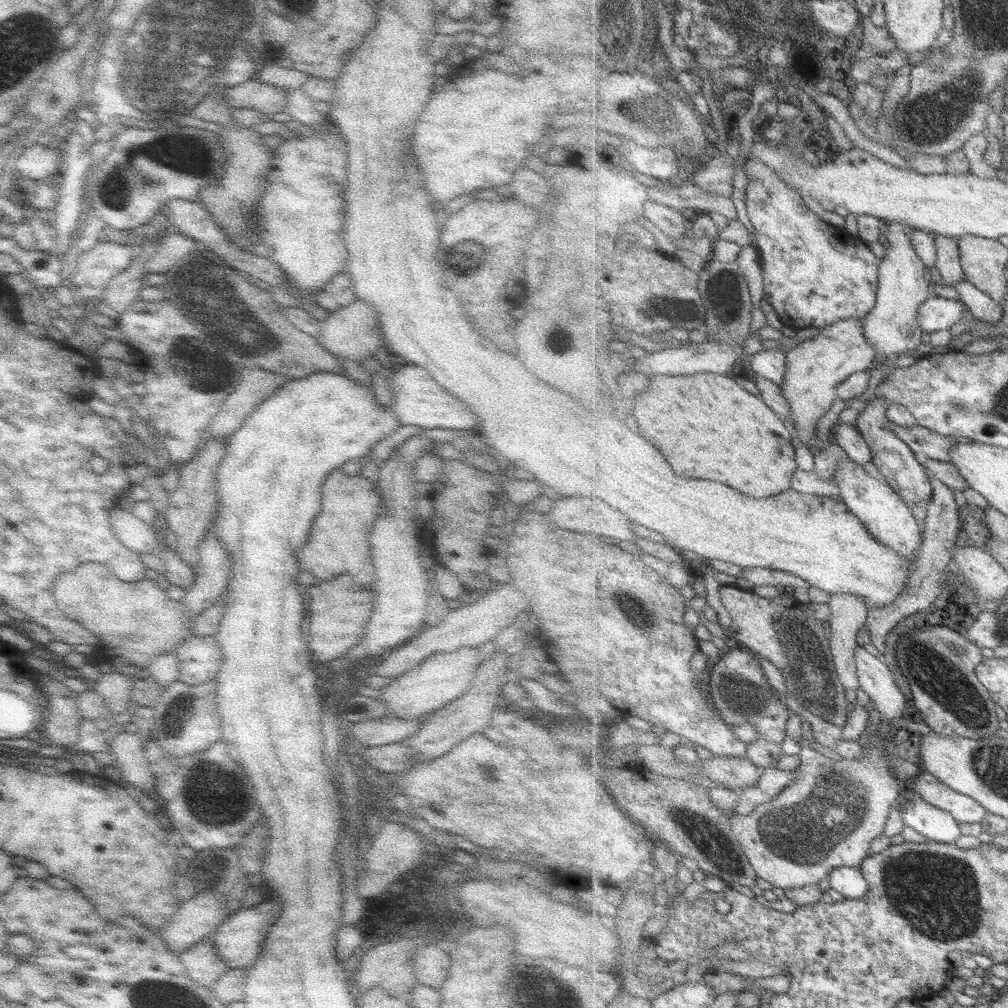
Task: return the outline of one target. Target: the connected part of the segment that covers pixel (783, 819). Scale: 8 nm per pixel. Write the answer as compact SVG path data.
M882 728L880 737L874 736L862 740L864 757L862 759L842 761L820 754L819 747L804 746L800 753L800 764L795 781L780 792L776 800L761 804L752 814L730 814L734 832L743 842L760 878L767 880L774 887L784 890L818 885L824 878L840 867L860 868L872 855L872 843L884 835L891 818L894 805L900 794L905 791L899 778L891 771L890 755L886 751L886 742L895 737L896 730Z

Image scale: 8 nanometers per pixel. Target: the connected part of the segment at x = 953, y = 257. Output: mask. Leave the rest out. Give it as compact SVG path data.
M943 235L936 236L938 246L937 275L939 281L947 286L956 288L956 283L962 283L967 278L960 254L958 240Z

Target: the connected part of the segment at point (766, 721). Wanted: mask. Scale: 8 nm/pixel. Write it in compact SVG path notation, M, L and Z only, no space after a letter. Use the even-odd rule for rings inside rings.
M730 642L730 651L724 653L706 680L707 692L714 706L732 726L750 722L757 728L760 740L784 744L792 712L780 699L781 694L768 682L760 661L733 642Z

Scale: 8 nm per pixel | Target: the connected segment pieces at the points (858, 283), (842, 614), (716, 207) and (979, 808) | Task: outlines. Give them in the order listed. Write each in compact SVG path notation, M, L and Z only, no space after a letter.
M750 158L743 161L743 170L748 174L750 178L747 188L747 209L749 211L749 218L756 229L756 241L758 241L758 254L763 271L764 277L764 294L766 300L770 302L773 308L779 315L780 320L787 325L795 329L810 328L815 326L816 328L823 329L828 325L834 325L837 322L848 319L865 319L868 314L875 309L877 301L879 300L879 273L882 258L878 258L866 241L863 241L859 236L852 236L848 234L845 229L838 228L838 226L832 226L828 224L826 220L822 220L818 214L813 214L808 208L808 204L804 202L804 196L797 190L792 190L792 187L788 184L788 181L778 174L771 166L768 166L765 162L758 158Z
M853 594L831 595L829 607L831 608L831 617L829 618L828 625L839 678L842 680L842 684L844 684L846 690L860 690L861 683L856 660L856 653L858 648L860 648L858 634L860 634L860 630L866 624L869 624L871 607L866 604L866 601L861 596Z
M692 179L684 183L671 182L660 185L659 188L652 190L652 196L660 204L666 204L678 211L694 209L698 213L718 212L730 222L738 220L738 208L731 197L706 194L706 190L700 190L701 186L694 183Z
M930 772L918 777L913 793L923 797L928 804L950 812L960 825L983 823L990 814L975 798L954 790Z

